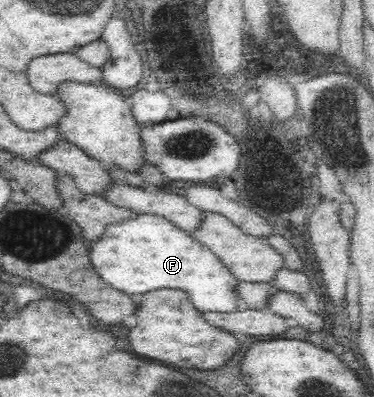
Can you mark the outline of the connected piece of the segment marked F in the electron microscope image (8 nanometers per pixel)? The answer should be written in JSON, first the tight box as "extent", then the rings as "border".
{"extent":[90,214,246,313],"border":[[[138,214],[138,218],[112,225],[96,244],[90,244],[94,268],[104,281],[128,294],[146,294],[162,288],[188,292],[190,301],[201,312],[233,313],[246,310],[240,297],[240,281],[216,253],[193,233],[174,225],[166,217]]]}

